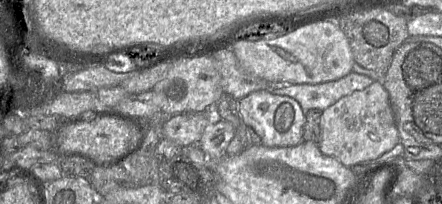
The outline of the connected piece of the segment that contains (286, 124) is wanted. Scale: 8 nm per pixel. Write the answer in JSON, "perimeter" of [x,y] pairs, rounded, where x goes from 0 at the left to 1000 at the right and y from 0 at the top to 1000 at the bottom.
{"perimeter":[[[602,441],[575,446],[538,495],[550,603],[570,627],[604,721],[661,721],[686,696],[690,544],[663,480]]]}

